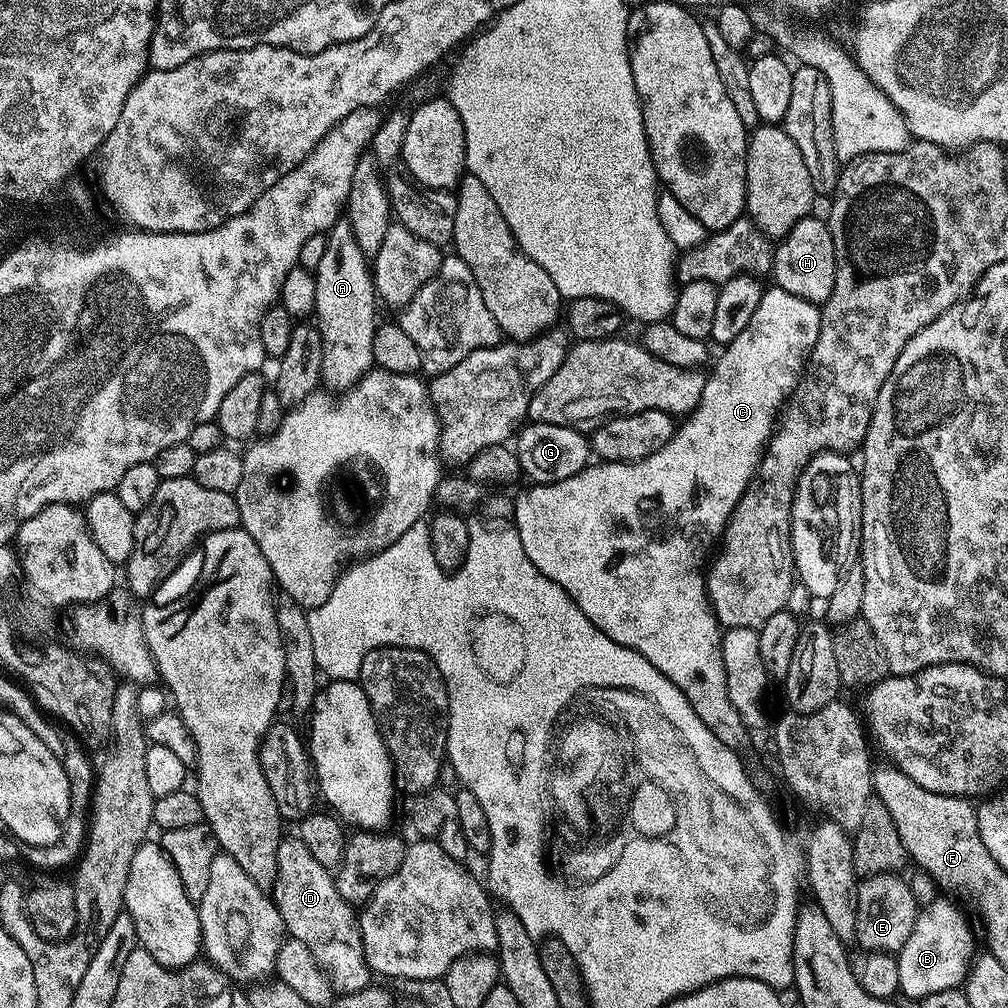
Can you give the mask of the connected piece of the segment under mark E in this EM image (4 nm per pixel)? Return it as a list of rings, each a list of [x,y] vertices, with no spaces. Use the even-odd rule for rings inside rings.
[[[889,874],[887,876],[865,876],[858,884],[858,918],[856,919],[855,943],[860,943],[865,953],[868,954],[898,954],[902,946],[906,946],[906,938],[916,925],[918,907],[916,908],[916,896],[912,888],[903,880],[903,875]]]

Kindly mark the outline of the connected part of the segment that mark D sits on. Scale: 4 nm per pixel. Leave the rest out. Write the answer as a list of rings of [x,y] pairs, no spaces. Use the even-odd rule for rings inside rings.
[[[285,835],[281,839],[278,870],[272,880],[270,895],[278,914],[282,914],[285,933],[310,946],[310,954],[314,954],[337,993],[360,992],[369,987],[370,973],[368,963],[364,961],[357,913],[353,905],[338,894],[333,873],[314,859],[314,854],[310,854],[299,835]]]

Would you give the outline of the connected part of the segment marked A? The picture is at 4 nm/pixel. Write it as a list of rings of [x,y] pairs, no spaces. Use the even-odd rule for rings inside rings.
[[[346,218],[337,220],[326,235],[328,241],[326,250],[322,253],[322,262],[318,262],[314,270],[316,277],[314,320],[322,338],[320,375],[325,385],[333,384],[328,386],[343,390],[356,384],[367,372],[373,371],[378,297],[376,283],[372,280],[369,257],[359,248],[350,222]]]

